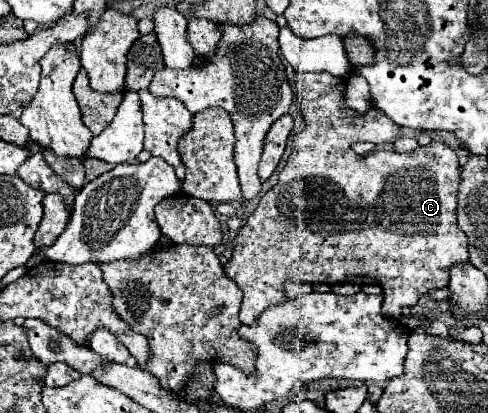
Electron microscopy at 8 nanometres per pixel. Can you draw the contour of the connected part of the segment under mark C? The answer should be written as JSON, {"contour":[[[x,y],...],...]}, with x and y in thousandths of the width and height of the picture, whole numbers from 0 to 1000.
{"contour":[[[607,177],[607,206],[611,206],[611,235],[615,235],[615,264],[623,274],[623,312],[611,322],[598,375],[590,385],[590,400],[574,414],[570,443],[541,467],[541,477],[533,482],[525,511],[504,530],[504,545],[488,559],[488,574],[480,579],[480,608],[475,622],[467,627],[467,637],[459,642],[459,661],[488,685],[488,695],[500,709],[496,724],[496,743],[492,743],[492,777],[496,782],[520,782],[516,772],[525,772],[545,743],[566,738],[586,729],[582,714],[582,676],[590,671],[607,671],[615,680],[627,685],[734,685],[734,690],[779,690],[787,700],[787,768],[799,772],[820,772],[824,743],[844,743],[852,738],[852,729],[873,714],[881,700],[902,700],[902,695],[918,695],[918,671],[922,671],[922,646],[934,632],[959,632],[959,593],[955,593],[955,569],[939,554],[934,545],[934,458],[943,443],[943,400],[939,400],[939,380],[934,370],[914,356],[910,346],[885,341],[873,356],[857,356],[840,370],[811,370],[811,366],[762,366],[754,375],[730,375],[721,366],[721,349],[732,341],[758,341],[766,351],[787,351],[787,346],[803,346],[816,327],[820,327],[820,308],[811,308],[787,274],[775,269],[775,278],[762,274],[742,274],[746,283],[738,283],[725,264],[717,264],[705,249],[705,186],[684,186],[672,177]]]}

